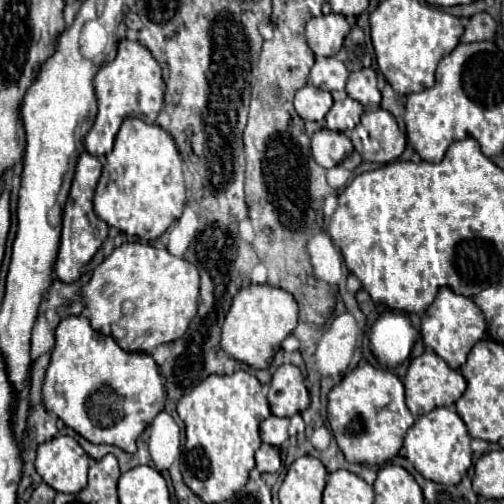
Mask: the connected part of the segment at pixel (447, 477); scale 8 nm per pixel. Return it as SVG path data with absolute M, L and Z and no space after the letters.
M437 407L431 413L417 417L413 427L405 435L405 449L407 459L413 463L413 467L425 479L441 485L457 485L473 463L471 437L463 419L451 407Z

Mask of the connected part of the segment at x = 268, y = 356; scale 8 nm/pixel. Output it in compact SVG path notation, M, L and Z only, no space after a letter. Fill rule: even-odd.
M247 285L235 297L221 327L221 349L239 363L253 369L267 369L281 341L297 325L297 303L291 293L269 285Z

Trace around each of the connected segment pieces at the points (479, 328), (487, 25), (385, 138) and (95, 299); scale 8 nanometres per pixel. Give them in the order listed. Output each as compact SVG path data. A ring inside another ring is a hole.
M441 287L435 301L421 315L421 337L425 347L441 355L441 359L445 359L445 363L449 363L449 367L453 369L459 369L465 363L467 353L477 341L485 337L485 333L487 333L487 325L481 309L473 303L471 297L455 295L449 287Z
M477 13L467 21L461 43L487 41L487 39L491 39L495 35L495 29L497 29L497 23L491 19L489 13Z
M375 109L375 111L367 111L361 115L361 123L358 123L353 131L348 133L355 151L365 159L365 161L373 161L373 163L391 163L395 159L399 159L399 155L405 150L405 135L399 131L395 117L389 111L383 109Z
M137 241L123 243L93 271L89 283L81 289L81 299L95 331L109 335L109 327L117 323L127 329L127 335L117 341L121 349L151 355L157 345L185 335L197 313L199 271L185 259L173 257L167 249ZM125 303L133 305L133 313L125 313Z

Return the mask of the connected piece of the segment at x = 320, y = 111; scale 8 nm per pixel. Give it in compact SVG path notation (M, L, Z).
M311 83L297 91L295 95L295 111L305 121L323 121L329 107L333 105L333 97L329 91L313 87Z

